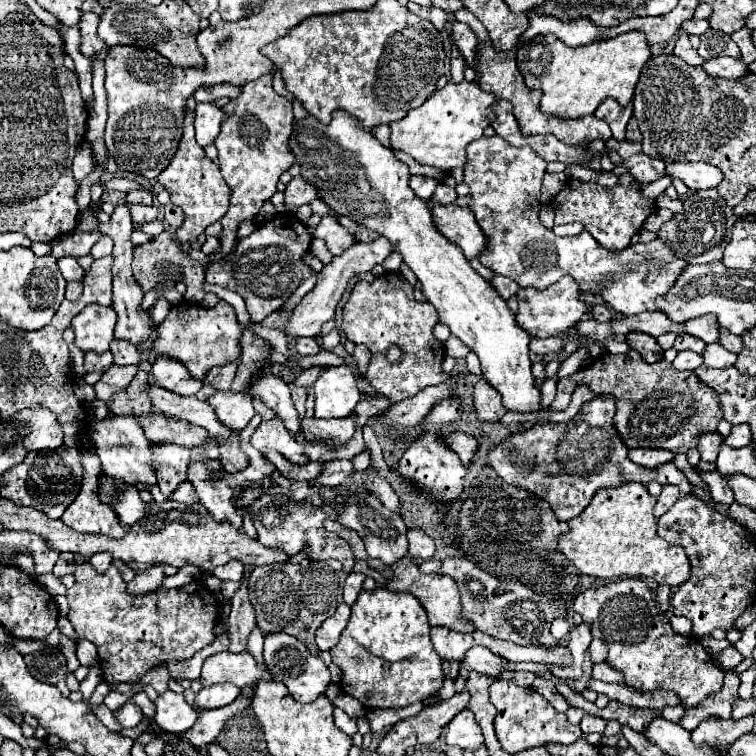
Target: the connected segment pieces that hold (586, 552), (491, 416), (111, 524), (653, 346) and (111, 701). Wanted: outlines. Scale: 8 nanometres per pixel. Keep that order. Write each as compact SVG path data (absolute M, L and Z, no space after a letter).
M639 482L599 488L591 504L567 522L569 532L559 536L557 550L571 560L581 574L597 578L653 578L657 584L681 586L691 576L689 558L683 548L671 546L657 536L653 506L655 498Z
M481 378L475 384L473 402L475 402L475 412L477 412L479 420L497 422L505 414L505 406L501 404L497 390L493 390L485 378Z
M85 466L81 490L77 498L67 506L61 520L77 532L105 534L109 538L119 538L125 534L125 528L121 526L115 510L111 510L111 506L101 502L97 478L99 478L97 468L93 470Z
M639 332L627 334L627 344L629 344L629 348L637 350L643 356L643 360L649 364L663 360L663 348L649 334L639 334Z
M109 692L105 698L105 706L109 710L117 710L119 706L123 706L129 700L129 694L117 694L117 692Z

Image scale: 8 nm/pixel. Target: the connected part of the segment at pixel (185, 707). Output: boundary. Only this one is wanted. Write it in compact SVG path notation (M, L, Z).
M167 690L165 694L159 694L155 700L155 724L173 734L183 734L187 732L195 720L197 712L193 706L189 706L183 698L183 694L177 694L173 690Z

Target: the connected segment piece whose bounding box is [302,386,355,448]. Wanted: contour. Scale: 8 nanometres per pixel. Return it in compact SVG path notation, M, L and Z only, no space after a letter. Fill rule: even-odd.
M313 387L306 388L307 401L306 413L302 422L302 431L309 442L331 442L333 446L345 446L353 434L355 424L351 418L341 420L317 420L314 416L314 392Z

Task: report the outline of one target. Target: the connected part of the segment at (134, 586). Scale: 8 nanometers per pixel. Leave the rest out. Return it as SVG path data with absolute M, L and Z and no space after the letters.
M149 566L147 570L139 572L129 584L127 584L127 592L131 594L147 594L147 592L153 592L155 588L161 586L163 582L163 572L165 566Z

